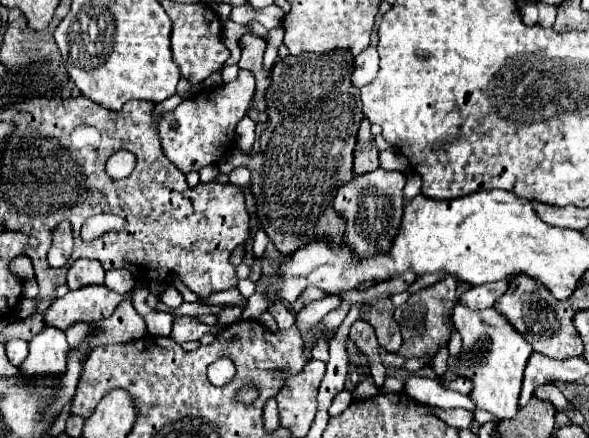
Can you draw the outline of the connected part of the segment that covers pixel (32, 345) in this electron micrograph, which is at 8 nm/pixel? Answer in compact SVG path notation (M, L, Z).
M46 327L28 343L28 357L20 363L22 377L42 377L42 375L64 375L70 345L64 331L54 331Z

